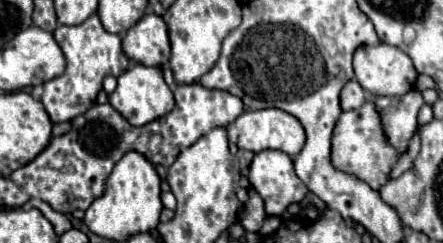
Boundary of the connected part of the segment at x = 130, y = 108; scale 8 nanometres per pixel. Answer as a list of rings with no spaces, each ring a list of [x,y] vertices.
[[[140,63],[132,65],[128,71],[124,71],[118,77],[118,87],[108,97],[108,103],[134,127],[146,125],[146,123],[150,123],[174,109],[174,97],[162,77],[162,71],[158,67],[146,67]]]

